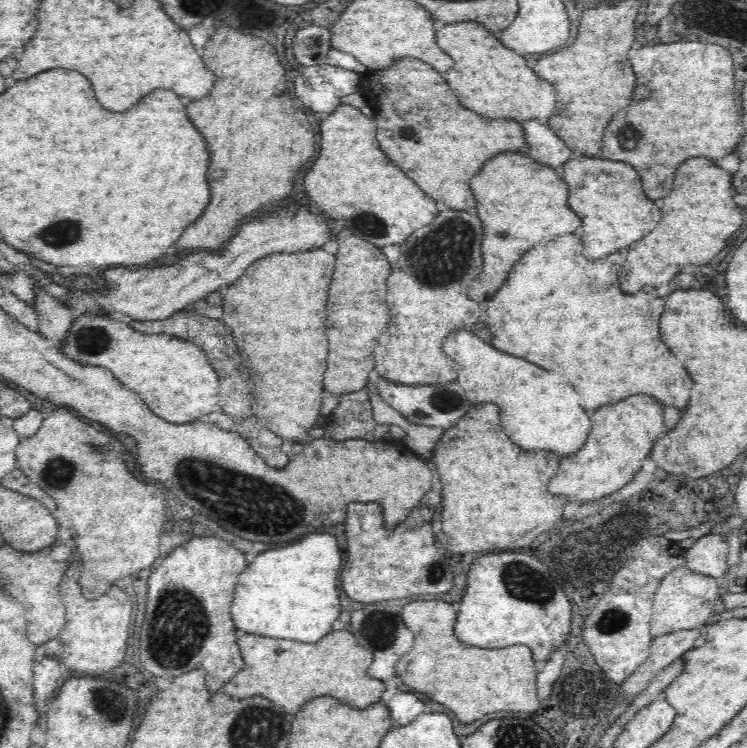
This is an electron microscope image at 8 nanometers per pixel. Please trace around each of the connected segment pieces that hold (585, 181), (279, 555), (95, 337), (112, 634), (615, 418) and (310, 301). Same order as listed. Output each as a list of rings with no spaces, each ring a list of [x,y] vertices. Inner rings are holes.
[[[574,156],[563,165],[563,180],[570,188],[568,204],[582,218],[584,256],[604,258],[618,252],[620,248],[644,238],[660,222],[662,212],[650,198],[646,198],[642,180],[632,166],[602,157],[584,156],[579,159]]]
[[[310,534],[298,544],[262,552],[242,574],[236,584],[232,616],[238,630],[262,634],[272,638],[288,638],[298,642],[318,642],[324,638],[340,616],[338,572],[342,566],[342,552],[334,534]]]
[[[81,315],[69,328],[68,334],[59,344],[61,351],[84,366],[100,366],[112,371],[124,388],[134,391],[152,412],[172,424],[184,424],[204,419],[219,409],[219,375],[214,370],[203,350],[188,341],[168,334],[148,334],[132,328],[125,322],[109,315]]]
[[[76,568],[66,570],[62,586],[66,590],[66,592],[59,591],[60,598],[64,598],[64,606],[66,606],[66,624],[60,634],[64,644],[62,664],[70,666],[70,670],[78,670],[84,674],[102,674],[120,666],[128,646],[128,630],[130,630],[128,624],[132,616],[130,596],[118,586],[112,586],[108,594],[104,593],[102,602],[84,598]],[[90,602],[98,602],[98,604],[90,604]]]
[[[646,394],[630,396],[616,404],[600,406],[592,416],[592,432],[580,452],[564,456],[560,462],[558,474],[548,484],[552,494],[564,494],[568,502],[580,500],[578,506],[600,500],[606,494],[612,494],[626,486],[636,472],[642,468],[642,462],[648,458],[654,442],[664,432],[664,406]]]
[[[312,249],[300,252],[292,252],[292,254],[276,252],[264,256],[262,260],[258,260],[256,264],[252,264],[252,268],[248,268],[248,272],[244,276],[240,276],[234,284],[229,285],[223,290],[223,306],[220,319],[233,332],[233,339],[238,344],[244,368],[250,372],[252,380],[255,384],[255,400],[257,404],[258,418],[266,419],[264,426],[268,427],[274,434],[281,436],[284,440],[290,439],[295,443],[310,442],[309,430],[314,426],[316,418],[320,415],[320,406],[322,406],[322,393],[324,386],[324,372],[326,372],[326,356],[328,356],[328,340],[326,340],[326,298],[328,298],[328,286],[332,280],[332,272],[336,266],[335,254],[331,254],[323,249]]]

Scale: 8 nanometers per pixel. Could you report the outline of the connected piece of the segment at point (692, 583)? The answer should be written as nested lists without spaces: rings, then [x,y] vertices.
[[[686,564],[673,568],[656,589],[650,628],[652,636],[696,627],[705,628],[713,620],[710,614],[713,613],[714,600],[719,598],[718,588],[718,582],[712,576],[697,574]]]

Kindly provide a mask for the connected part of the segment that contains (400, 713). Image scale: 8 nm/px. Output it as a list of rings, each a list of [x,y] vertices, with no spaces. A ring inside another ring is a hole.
[[[400,689],[392,696],[388,694],[385,698],[385,704],[390,709],[390,718],[395,726],[406,726],[417,716],[428,711],[424,702],[416,698],[413,692]]]

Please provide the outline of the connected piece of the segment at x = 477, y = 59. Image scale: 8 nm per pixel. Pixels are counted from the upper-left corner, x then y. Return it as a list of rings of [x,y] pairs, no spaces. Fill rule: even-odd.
[[[480,22],[445,24],[438,30],[438,46],[455,61],[454,68],[441,73],[444,80],[460,98],[460,104],[480,112],[482,116],[512,118],[520,123],[536,118],[547,124],[554,112],[556,90],[544,78],[536,76],[520,54],[506,48],[492,33]]]

